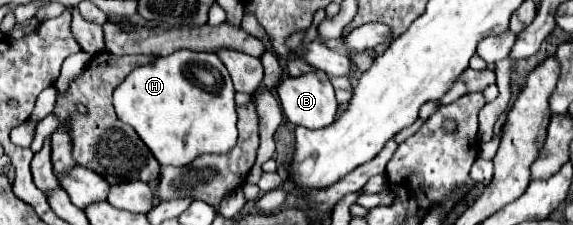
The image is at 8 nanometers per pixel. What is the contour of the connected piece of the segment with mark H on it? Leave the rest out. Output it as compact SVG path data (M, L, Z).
M175 51L167 57L155 59L155 63L137 67L115 89L113 105L123 123L129 123L141 141L151 149L153 157L161 165L185 167L205 153L227 153L237 143L237 105L235 89L227 67L215 53Z

